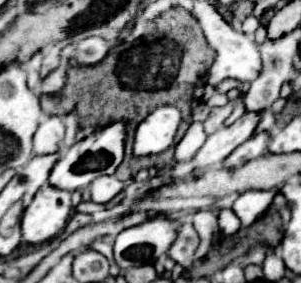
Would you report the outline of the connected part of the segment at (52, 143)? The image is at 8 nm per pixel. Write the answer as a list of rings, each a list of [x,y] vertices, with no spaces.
[[[50,115],[40,123],[34,135],[34,153],[38,155],[54,153],[62,141],[64,141],[64,123],[58,115]]]

